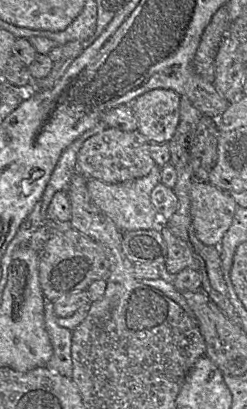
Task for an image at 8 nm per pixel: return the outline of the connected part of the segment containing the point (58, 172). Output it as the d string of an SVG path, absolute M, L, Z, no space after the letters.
M99 121L93 128L85 131L74 142L72 142L61 154L40 199L41 214L45 221L49 221L47 217L47 209L53 196L60 191L67 191L72 175L77 171L77 154L85 139L94 135L100 128L108 127L104 121Z

